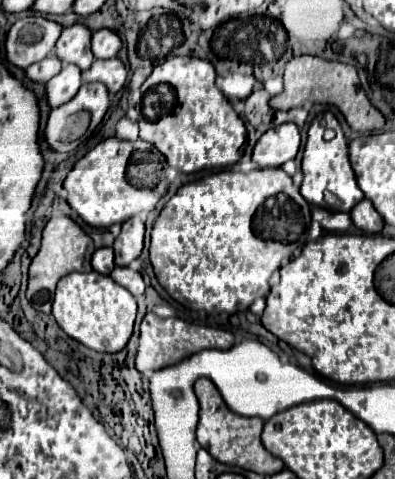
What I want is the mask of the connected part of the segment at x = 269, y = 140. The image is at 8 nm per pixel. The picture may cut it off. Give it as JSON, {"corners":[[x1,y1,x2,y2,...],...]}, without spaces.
{"corners":[[283,123,275,127,275,131,267,131,267,135,263,135,252,150,253,171,282,169,287,161,295,160,299,143,301,135,295,123]]}

